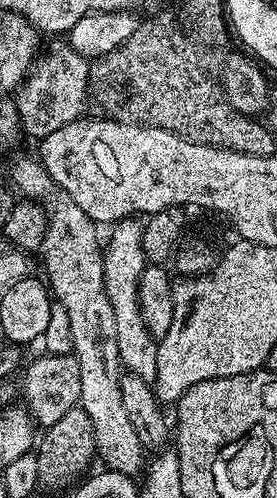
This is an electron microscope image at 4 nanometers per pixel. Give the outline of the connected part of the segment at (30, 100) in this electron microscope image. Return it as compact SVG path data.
M54 39L50 46L41 50L40 56L35 60L34 66L26 75L26 80L18 86L16 90L16 104L23 134L27 138L35 137L41 139L52 135L52 131L60 131L68 123L79 120L82 113L88 106L88 94L90 91L90 67L91 62L80 56L76 50L70 46L69 40Z

